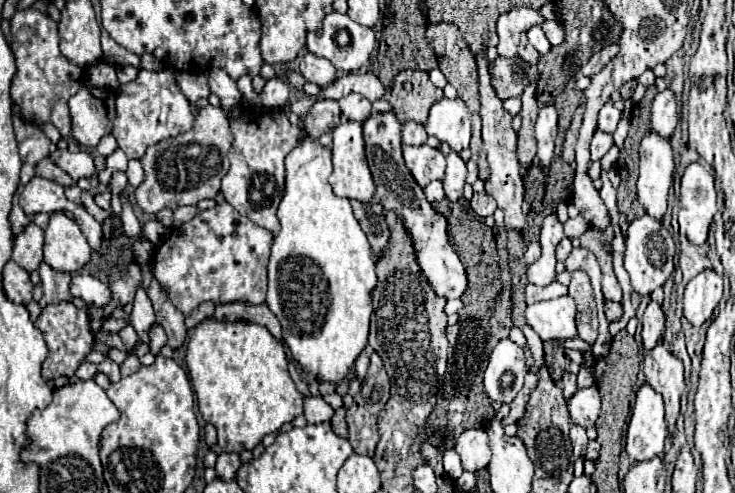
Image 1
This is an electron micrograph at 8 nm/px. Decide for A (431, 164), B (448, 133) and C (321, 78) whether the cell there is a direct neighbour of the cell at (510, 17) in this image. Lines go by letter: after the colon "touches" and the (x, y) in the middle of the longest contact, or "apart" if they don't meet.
A: apart
B: apart
C: apart

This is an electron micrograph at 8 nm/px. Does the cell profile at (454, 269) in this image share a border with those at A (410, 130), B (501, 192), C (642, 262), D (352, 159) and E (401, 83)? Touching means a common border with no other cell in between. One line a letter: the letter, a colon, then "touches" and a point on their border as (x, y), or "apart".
A: touches (400, 135)
B: apart
C: apart
D: touches (367, 162)
E: touches (396, 117)

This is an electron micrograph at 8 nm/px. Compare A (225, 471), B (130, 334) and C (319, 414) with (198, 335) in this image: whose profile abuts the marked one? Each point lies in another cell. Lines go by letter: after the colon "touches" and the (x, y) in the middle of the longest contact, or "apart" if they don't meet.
A: touches (231, 451)
B: apart
C: touches (302, 405)

